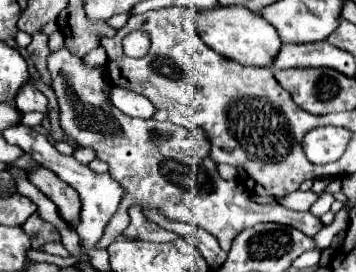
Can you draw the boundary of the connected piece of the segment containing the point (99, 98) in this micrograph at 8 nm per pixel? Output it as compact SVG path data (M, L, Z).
M66 47L50 53L46 57L46 65L52 75L52 89L58 97L62 133L78 147L94 149L96 159L108 163L112 179L122 181L118 185L124 189L124 199L106 226L97 245L99 249L107 248L122 237L130 223L130 218L125 218L125 212L136 204L146 205L148 209L160 209L168 221L184 221L206 229L218 239L224 251L230 251L232 241L240 231L254 227L256 223L272 221L290 225L308 237L314 237L324 227L322 221L310 211L292 211L278 201L266 205L250 201L238 181L226 181L218 175L216 163L208 159L210 145L204 133L188 131L168 121L124 115L104 95L104 87L108 85L106 65L88 67Z

